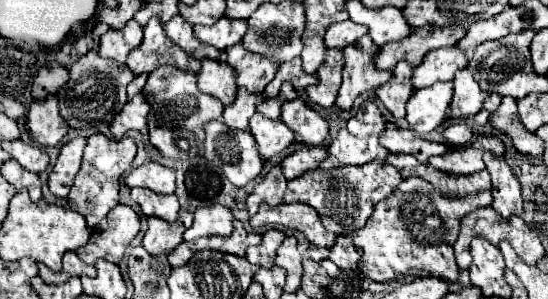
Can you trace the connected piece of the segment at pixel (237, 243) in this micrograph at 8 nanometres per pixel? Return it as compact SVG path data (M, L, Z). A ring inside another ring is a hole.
M234 220L232 222L234 226L234 232L228 236L228 238L222 238L222 236L212 236L212 238L196 238L190 242L190 246L194 250L226 250L226 254L238 254L238 256L244 256L246 248L252 246L252 244L258 244L262 242L262 238L254 232L246 232L242 222Z

